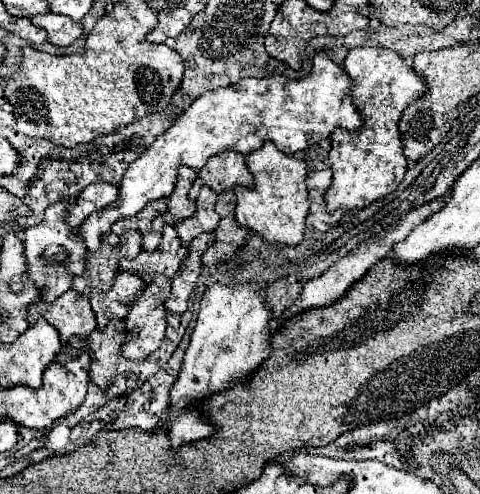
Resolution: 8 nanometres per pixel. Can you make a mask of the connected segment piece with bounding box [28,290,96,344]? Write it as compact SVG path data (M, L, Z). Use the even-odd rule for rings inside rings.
M68 290L58 300L46 302L46 300L36 300L28 308L28 322L34 324L38 318L46 318L48 324L52 324L58 334L62 344L68 342L70 336L88 336L96 328L94 320L94 310L90 302L86 300L84 294L76 290Z

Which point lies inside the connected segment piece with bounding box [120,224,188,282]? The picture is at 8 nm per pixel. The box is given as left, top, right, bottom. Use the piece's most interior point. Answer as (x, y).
(165, 260)

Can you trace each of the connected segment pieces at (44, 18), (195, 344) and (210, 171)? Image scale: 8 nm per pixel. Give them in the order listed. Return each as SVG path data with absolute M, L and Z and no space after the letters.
M54 12L34 16L32 24L44 28L48 32L48 42L52 42L56 46L68 46L82 34L80 22L74 22L68 16L58 16Z
M248 282L238 286L228 284L212 284L200 302L198 320L190 338L190 346L186 350L178 380L172 386L170 402L172 410L166 420L168 436L172 448L178 448L182 442L202 440L212 436L214 428L194 412L194 404L208 396L210 392L222 392L232 382L244 380L258 368L258 364L270 352L270 306L268 296L262 286Z
M220 152L218 156L212 156L202 170L198 170L198 182L210 186L216 194L230 186L230 178L240 180L240 184L250 186L254 184L254 178L244 164L244 156L236 152Z

